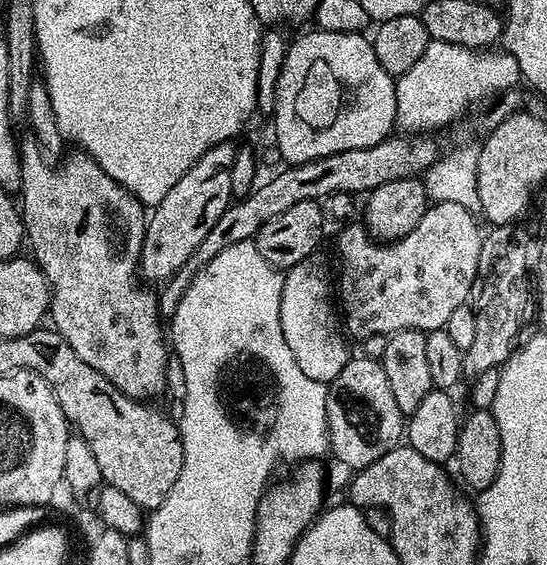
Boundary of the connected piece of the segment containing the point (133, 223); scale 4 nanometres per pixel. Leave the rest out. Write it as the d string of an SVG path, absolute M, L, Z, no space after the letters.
M32 138L26 139L24 144L19 145L20 165L22 166L22 182L18 193L18 204L22 209L24 218L24 234L26 237L27 247L32 247L31 255L34 257L36 264L44 272L44 277L48 280L50 289L50 320L54 325L55 331L60 333L65 342L70 346L70 350L74 350L74 354L78 354L78 358L82 358L82 362L86 362L86 366L94 366L94 370L98 370L98 374L102 374L102 378L106 378L118 390L122 390L122 394L126 394L141 402L155 401L155 396L164 396L166 384L166 364L170 353L169 345L166 343L166 328L162 323L160 314L160 301L155 291L151 292L148 287L142 283L141 277L138 275L140 270L140 255L142 254L142 246L144 245L144 226L146 223L146 208L141 204L139 198L134 195L128 188L123 188L113 176L108 176L106 170L102 170L102 166L97 160L85 154L83 151L76 150L73 156L70 154L63 157L61 168L54 168L49 161L44 159L40 153L40 147L36 145L36 141Z

